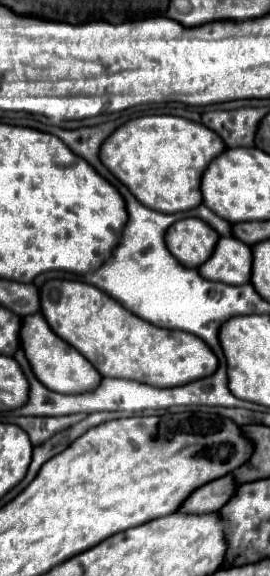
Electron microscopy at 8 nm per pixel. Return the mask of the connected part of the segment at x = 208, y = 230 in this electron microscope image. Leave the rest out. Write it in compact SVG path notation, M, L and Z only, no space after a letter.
M187 217L187 219L173 223L167 229L165 241L167 241L171 255L181 265L197 269L211 257L219 241L219 233L205 221L197 217Z

